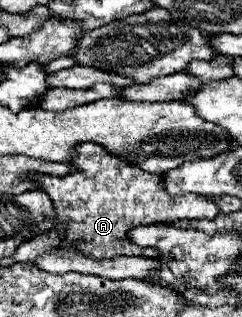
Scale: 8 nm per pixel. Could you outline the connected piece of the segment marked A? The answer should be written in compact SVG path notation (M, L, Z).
M82 143L76 147L78 157L70 161L78 167L78 173L66 177L50 175L30 175L38 181L42 189L50 195L56 209L56 223L66 225L66 247L74 247L90 257L115 257L117 255L142 255L158 257L158 251L152 247L138 247L130 241L130 229L138 225L152 223L170 223L180 219L202 219L216 217L220 213L218 205L202 195L170 195L164 189L164 175L142 171L140 167L108 153L98 143Z

